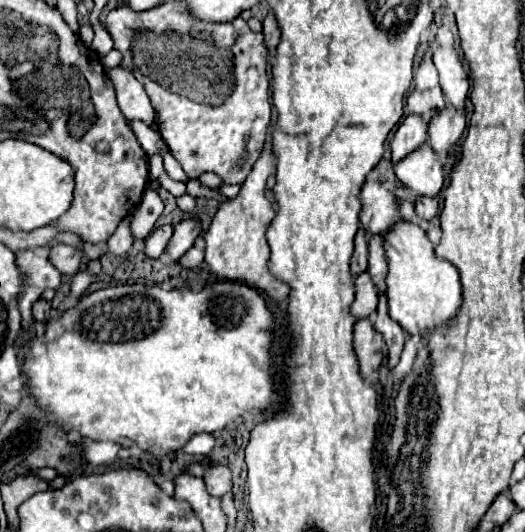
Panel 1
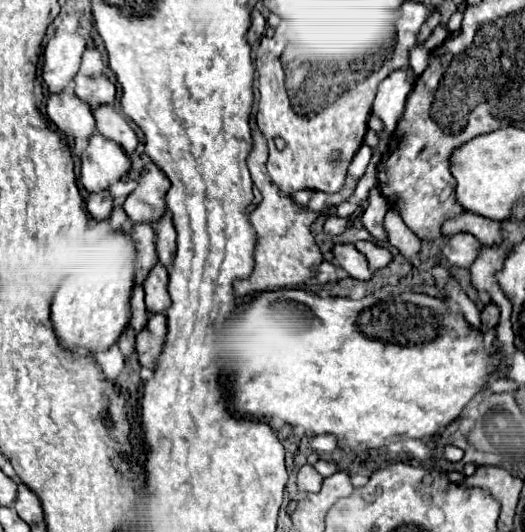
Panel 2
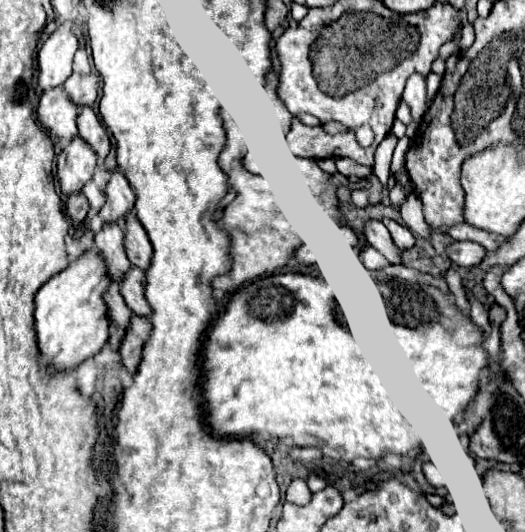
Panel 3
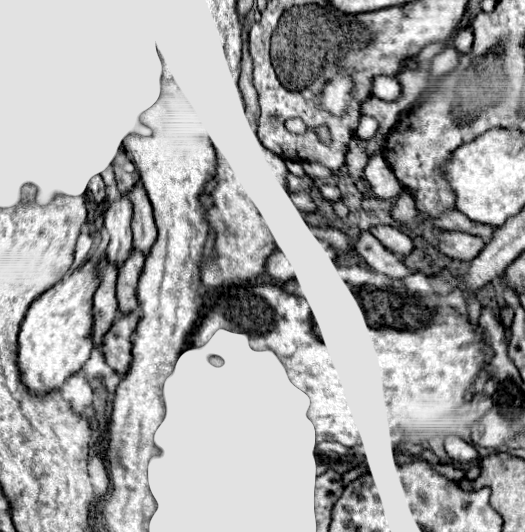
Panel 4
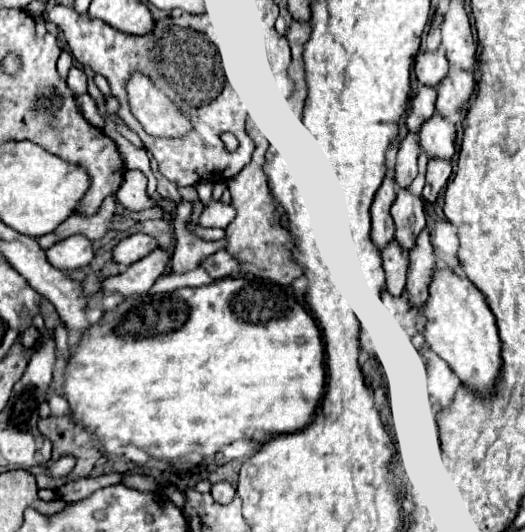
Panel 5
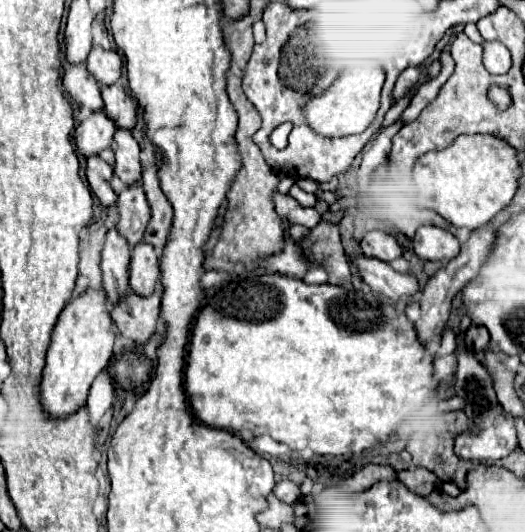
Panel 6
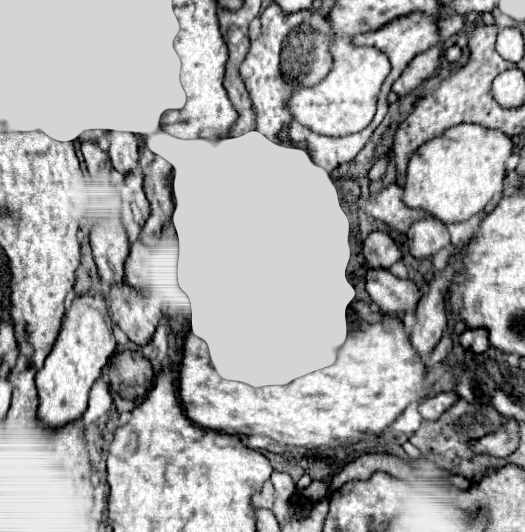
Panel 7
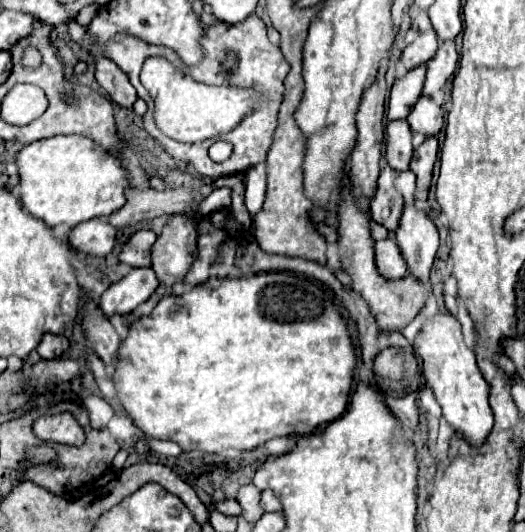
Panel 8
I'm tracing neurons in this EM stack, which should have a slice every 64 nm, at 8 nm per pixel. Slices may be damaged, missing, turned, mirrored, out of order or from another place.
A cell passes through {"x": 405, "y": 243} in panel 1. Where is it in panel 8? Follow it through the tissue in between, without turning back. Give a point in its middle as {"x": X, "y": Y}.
{"x": 450, "y": 366}

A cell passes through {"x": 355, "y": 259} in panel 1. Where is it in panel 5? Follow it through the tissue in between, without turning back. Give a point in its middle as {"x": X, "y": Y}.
{"x": 382, "y": 225}

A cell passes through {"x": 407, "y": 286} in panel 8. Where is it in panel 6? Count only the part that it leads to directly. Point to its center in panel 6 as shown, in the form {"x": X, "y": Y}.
{"x": 135, "y": 317}

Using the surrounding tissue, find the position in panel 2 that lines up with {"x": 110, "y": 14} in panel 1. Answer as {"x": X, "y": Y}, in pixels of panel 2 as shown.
{"x": 415, "y": 8}

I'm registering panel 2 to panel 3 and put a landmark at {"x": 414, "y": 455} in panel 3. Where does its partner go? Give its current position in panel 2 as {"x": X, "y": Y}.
{"x": 426, "y": 437}

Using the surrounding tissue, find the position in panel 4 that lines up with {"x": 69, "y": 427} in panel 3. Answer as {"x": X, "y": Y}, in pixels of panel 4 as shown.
{"x": 70, "y": 427}

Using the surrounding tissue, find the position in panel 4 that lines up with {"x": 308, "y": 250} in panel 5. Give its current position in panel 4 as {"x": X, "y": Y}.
{"x": 182, "y": 236}

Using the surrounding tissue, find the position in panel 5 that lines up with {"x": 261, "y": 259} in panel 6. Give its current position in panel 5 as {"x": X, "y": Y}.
{"x": 255, "y": 262}

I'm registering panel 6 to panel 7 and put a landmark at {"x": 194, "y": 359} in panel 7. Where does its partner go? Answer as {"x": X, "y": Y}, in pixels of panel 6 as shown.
{"x": 197, "y": 344}

